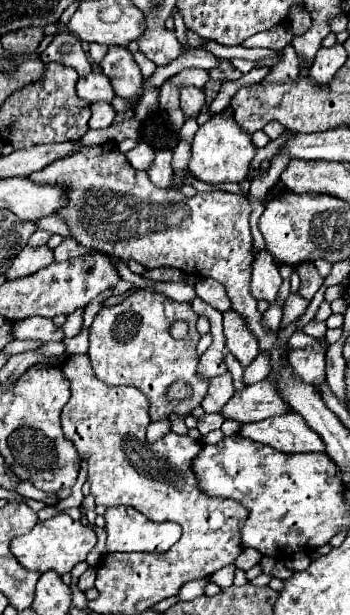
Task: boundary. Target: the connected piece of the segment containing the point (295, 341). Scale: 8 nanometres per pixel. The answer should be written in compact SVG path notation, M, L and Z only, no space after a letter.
M293 334L293 336L289 338L289 346L291 346L291 348L307 348L307 346L311 346L313 342L319 342L319 344L323 344L323 348L329 348L329 346L327 346L327 340L325 340L325 338L299 336L299 334Z

